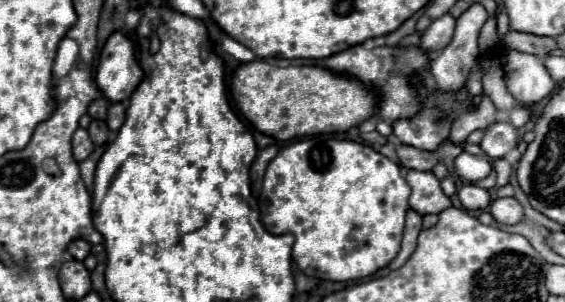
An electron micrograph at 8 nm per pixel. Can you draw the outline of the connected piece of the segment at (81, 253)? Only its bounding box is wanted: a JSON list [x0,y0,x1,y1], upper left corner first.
[68,239,90,261]

